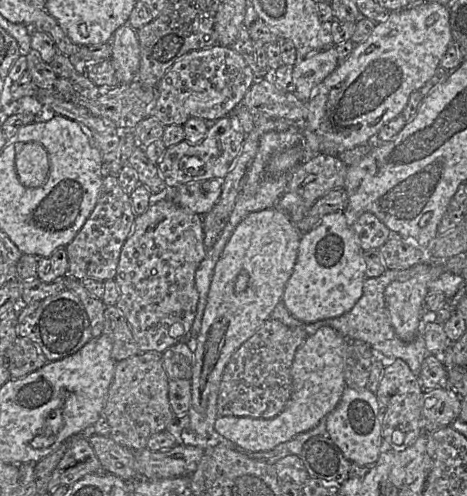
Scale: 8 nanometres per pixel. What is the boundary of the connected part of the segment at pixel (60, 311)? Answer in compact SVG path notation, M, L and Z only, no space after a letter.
M69 289L43 300L18 306L17 309L18 336L37 344L48 362L58 361L76 353L93 338L84 306Z

